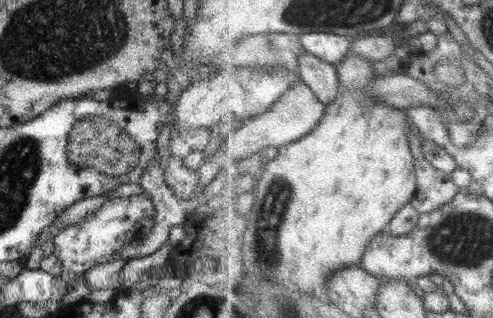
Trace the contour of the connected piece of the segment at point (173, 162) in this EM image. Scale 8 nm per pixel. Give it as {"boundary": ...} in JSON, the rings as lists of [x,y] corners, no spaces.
{"boundary":[[[171,155],[169,166],[163,175],[174,196],[187,200],[199,188],[199,180],[197,180],[196,169],[188,168],[184,162],[181,158]]]}

